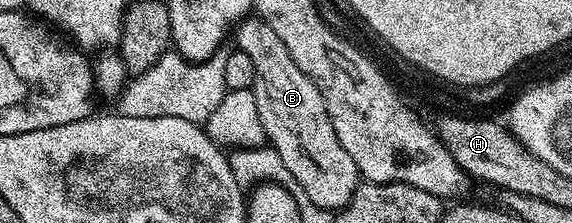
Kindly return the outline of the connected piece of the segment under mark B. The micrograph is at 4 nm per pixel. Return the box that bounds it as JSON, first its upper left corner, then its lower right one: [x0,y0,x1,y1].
[233,17,361,205]

